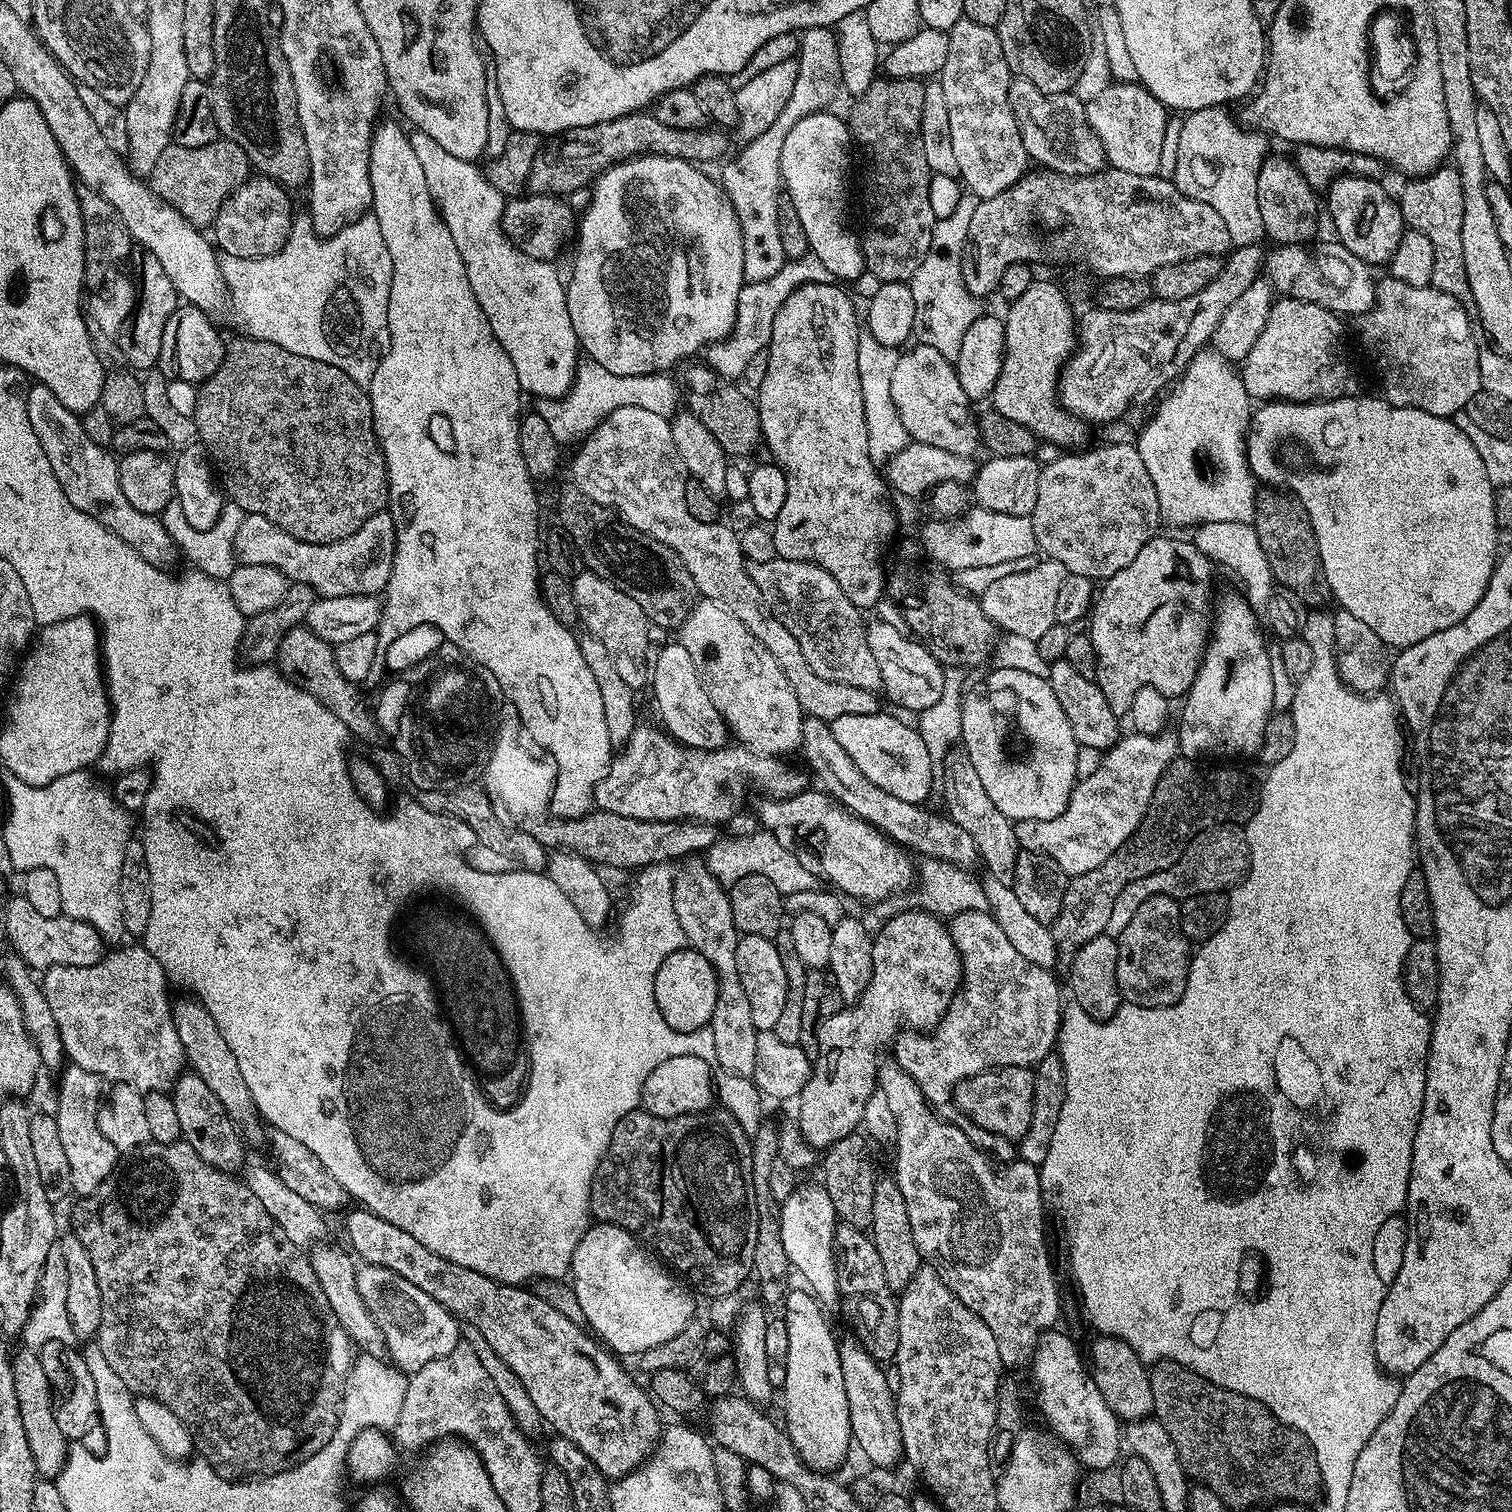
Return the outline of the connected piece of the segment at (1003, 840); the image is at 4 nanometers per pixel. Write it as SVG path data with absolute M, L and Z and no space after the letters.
M949 747L943 756L944 804L948 807L945 808L946 815L958 822L958 826L962 826L962 830L966 830L970 838L974 838L974 846L980 852L979 863L982 868L984 864L987 875L993 880L1011 886L1014 882L1014 862L1022 850L1013 821L1008 820L1006 814L1002 814L998 806L994 806L994 802L990 802L990 794L986 794L986 789L974 771L974 762L970 762L963 747Z

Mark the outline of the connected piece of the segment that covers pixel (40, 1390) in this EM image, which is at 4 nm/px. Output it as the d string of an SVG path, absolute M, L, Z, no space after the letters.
M17 1347L10 1359L14 1370L14 1391L18 1397L18 1410L22 1413L22 1427L26 1430L26 1442L30 1442L30 1454L34 1454L37 1477L55 1478L64 1468L70 1447L62 1430L52 1417L52 1392L48 1389L46 1374L42 1371L39 1351L35 1348Z

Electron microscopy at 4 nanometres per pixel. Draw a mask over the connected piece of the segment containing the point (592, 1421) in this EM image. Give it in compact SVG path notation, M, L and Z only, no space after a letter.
M367 1210L356 1211L360 1212L352 1212L344 1220L347 1247L357 1257L360 1255L365 1265L392 1270L406 1278L406 1282L418 1286L418 1290L430 1294L430 1298L456 1317L461 1325L474 1326L474 1330L486 1338L490 1350L494 1350L494 1354L498 1354L498 1358L502 1358L502 1362L522 1378L522 1386L526 1386L534 1406L538 1406L538 1414L542 1414L545 1425L553 1428L557 1437L569 1439L578 1446L609 1481L631 1475L655 1453L662 1437L662 1423L653 1397L636 1385L635 1378L609 1349L597 1343L591 1335L579 1336L581 1325L577 1321L566 1318L566 1314L562 1314L562 1310L555 1308L547 1298L535 1296L528 1292L532 1290L527 1287L500 1284L486 1278L486 1274L478 1274L478 1270L466 1270L466 1266L458 1266L458 1262L450 1262L434 1254L434 1250L426 1250L418 1238L406 1234L406 1230L398 1230L392 1220L378 1218L378 1214Z

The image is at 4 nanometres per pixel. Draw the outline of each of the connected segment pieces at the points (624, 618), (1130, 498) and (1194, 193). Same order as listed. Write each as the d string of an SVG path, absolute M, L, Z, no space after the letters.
M587 570L577 571L571 577L572 593L576 603L576 615L579 623L585 624L587 635L598 638L602 646L610 654L614 666L621 676L622 682L634 690L647 685L650 680L650 643L647 638L647 626L650 623L647 614L630 598L630 594L622 594L622 590L616 584L612 584L606 578L598 578L598 574Z
M1135 443L1105 444L1089 452L1062 454L1054 462L1043 465L1038 478L1038 502L1030 517L1034 526L1036 547L1047 559L1062 562L1068 573L1084 576L1093 582L1108 580L1118 570L1134 562L1138 550L1161 531L1160 507L1154 482L1142 463Z
M1223 107L1203 108L1183 119L1184 128L1176 140L1172 181L1180 195L1206 202L1216 214L1220 210L1220 196L1236 196L1236 200L1228 200L1228 212L1236 208L1236 216L1244 216L1244 212L1240 212L1240 208L1244 208L1244 200L1240 200L1240 196L1244 196L1244 192L1252 192L1248 208L1258 204L1257 176L1270 142L1265 133L1251 132L1239 125L1236 127L1227 112Z

